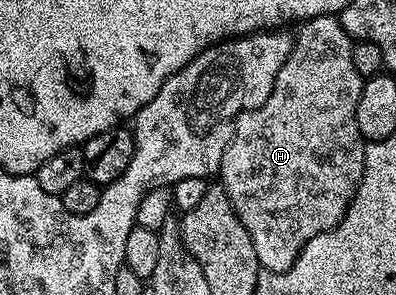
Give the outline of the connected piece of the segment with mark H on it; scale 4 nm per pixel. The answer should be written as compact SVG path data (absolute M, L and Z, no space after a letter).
M317 16L305 21L302 28L294 36L294 48L290 51L290 56L280 66L280 70L274 75L274 85L272 94L258 108L251 108L241 112L234 122L234 133L228 142L228 146L222 155L222 165L218 167L217 175L222 176L220 186L228 194L232 202L234 212L240 218L244 230L248 230L248 238L252 238L252 247L256 250L259 269L266 272L283 272L296 262L300 250L316 238L316 234L324 234L332 230L344 218L348 206L354 200L356 190L360 186L360 178L364 174L364 158L366 157L366 144L362 139L360 130L356 126L356 102L360 98L364 80L359 76L356 66L352 66L352 50L355 41L350 39L350 35L344 30L341 19L338 16Z

